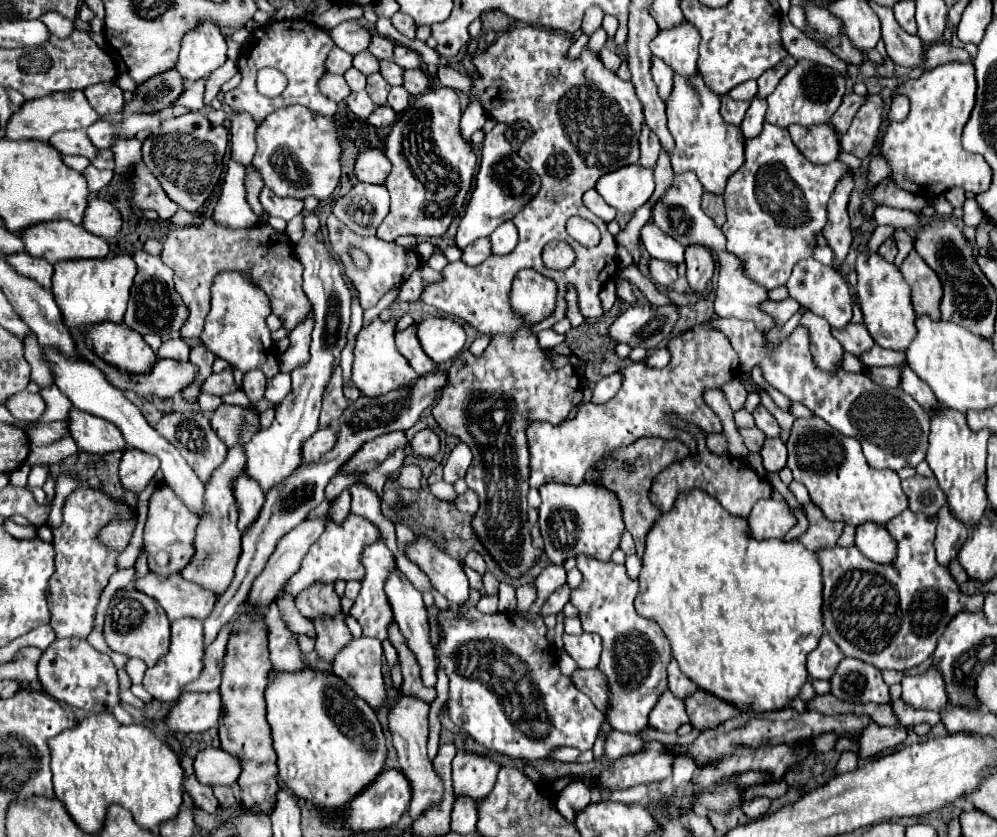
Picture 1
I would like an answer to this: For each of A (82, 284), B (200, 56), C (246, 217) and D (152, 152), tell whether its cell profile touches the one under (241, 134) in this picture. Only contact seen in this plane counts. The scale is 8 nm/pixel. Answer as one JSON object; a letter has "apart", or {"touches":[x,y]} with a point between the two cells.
{"A":"apart","B":"apart","C":{"touches":[237,162]},"D":{"touches":[228,142]}}

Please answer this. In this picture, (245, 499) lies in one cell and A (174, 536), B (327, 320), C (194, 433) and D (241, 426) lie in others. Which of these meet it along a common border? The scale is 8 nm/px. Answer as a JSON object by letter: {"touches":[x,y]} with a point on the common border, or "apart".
{"A":"apart","B":{"touches":[256,482]},"C":"apart","D":"apart"}

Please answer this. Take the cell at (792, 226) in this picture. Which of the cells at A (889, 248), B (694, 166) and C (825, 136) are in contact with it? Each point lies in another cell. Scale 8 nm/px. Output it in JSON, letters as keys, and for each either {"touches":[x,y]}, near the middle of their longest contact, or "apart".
{"A":"apart","B":{"touches":[739,168]},"C":{"touches":[803,154]}}

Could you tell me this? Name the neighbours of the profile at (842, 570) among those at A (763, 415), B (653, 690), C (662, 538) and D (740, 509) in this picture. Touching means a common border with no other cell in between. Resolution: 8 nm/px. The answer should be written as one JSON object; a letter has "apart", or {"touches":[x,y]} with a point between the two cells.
{"A":"apart","B":"apart","C":{"touches":[822,591]},"D":"apart"}

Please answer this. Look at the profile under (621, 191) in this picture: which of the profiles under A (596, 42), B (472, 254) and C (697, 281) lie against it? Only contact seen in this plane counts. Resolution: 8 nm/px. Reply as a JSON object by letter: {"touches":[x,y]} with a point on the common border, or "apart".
{"A":"apart","B":"apart","C":"apart"}

